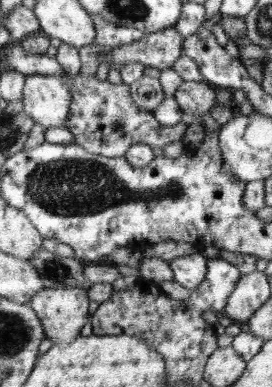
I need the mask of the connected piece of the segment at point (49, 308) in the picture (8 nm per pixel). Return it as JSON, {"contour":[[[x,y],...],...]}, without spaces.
{"contour":[[[46,285],[34,293],[30,307],[34,309],[45,337],[53,345],[74,341],[88,321],[88,291],[80,287],[57,287]]]}

